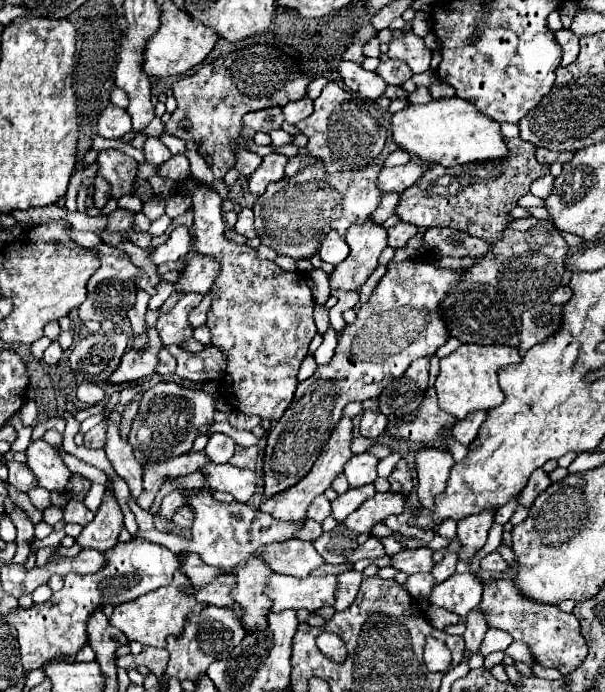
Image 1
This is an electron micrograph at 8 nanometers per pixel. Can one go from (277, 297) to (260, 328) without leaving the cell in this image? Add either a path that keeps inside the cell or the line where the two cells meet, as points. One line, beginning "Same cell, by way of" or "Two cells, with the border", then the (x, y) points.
Same cell, by way of (263, 312)

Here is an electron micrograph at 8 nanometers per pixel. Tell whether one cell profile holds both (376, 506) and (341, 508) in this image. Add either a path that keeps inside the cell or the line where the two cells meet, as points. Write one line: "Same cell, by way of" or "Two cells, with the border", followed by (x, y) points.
Two cells, with the border (344, 522), (344, 520), (347, 519), (347, 517), (351, 515), (353, 511), (356, 511), (367, 499), (373, 497), (373, 495), (375, 495), (376, 492)

